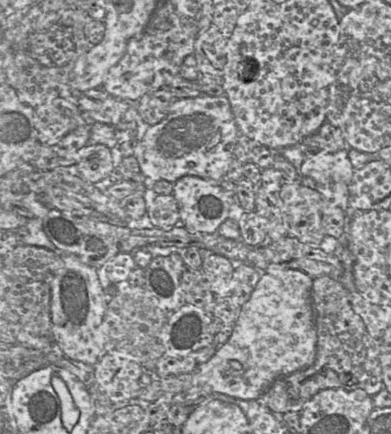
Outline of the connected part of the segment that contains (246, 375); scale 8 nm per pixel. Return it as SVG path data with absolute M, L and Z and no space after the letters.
M284 269L272 272L261 272L248 301L241 307L229 339L204 364L192 374L175 374L166 380L155 380L140 389L137 400L129 404L140 404L143 407L155 402L173 404L173 397L188 392L192 388L203 388L207 391L222 393L242 400L255 400L280 378L310 367L317 352L317 331L314 322L314 310L311 301L313 279L300 270Z

